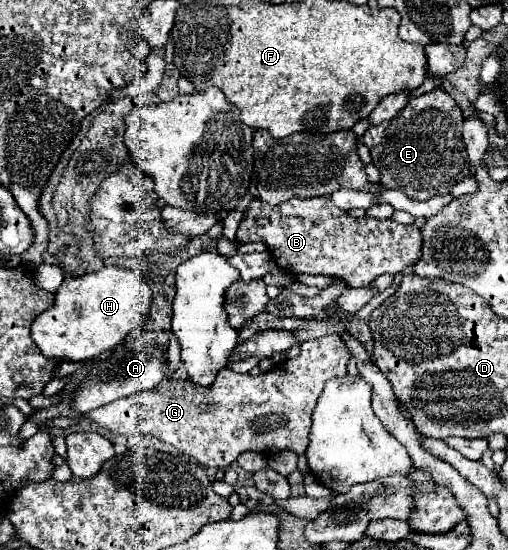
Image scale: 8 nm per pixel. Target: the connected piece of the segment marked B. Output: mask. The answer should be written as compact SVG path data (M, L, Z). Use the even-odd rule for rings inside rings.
M329 196L319 198L291 198L281 204L265 204L261 200L251 200L243 212L243 220L237 230L237 242L263 242L271 252L279 268L291 274L327 274L337 276L347 282L349 288L369 286L377 276L389 272L399 274L409 268L421 256L421 228L405 226L391 218L353 218L341 208L337 208Z

